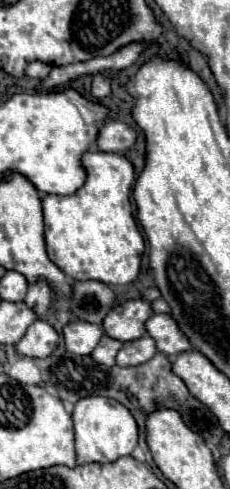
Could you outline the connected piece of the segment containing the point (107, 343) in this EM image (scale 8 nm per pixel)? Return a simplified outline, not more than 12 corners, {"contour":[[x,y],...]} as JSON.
{"contour":[[104,335],[92,359],[102,365],[114,365],[120,341]]}

